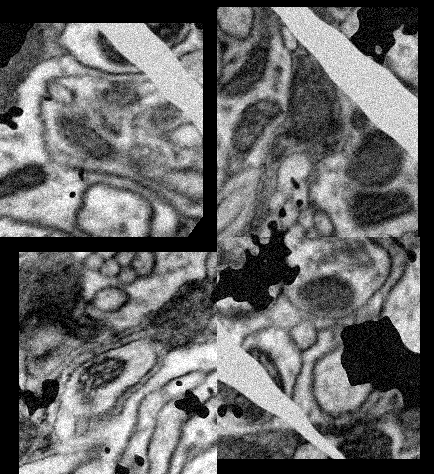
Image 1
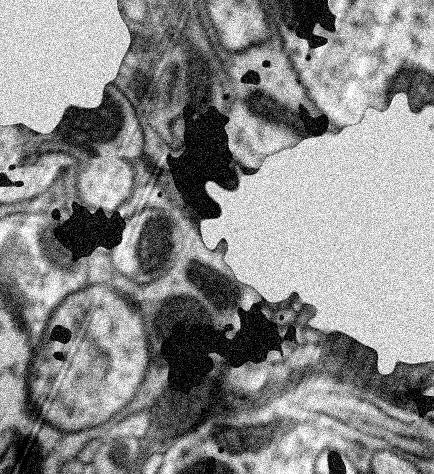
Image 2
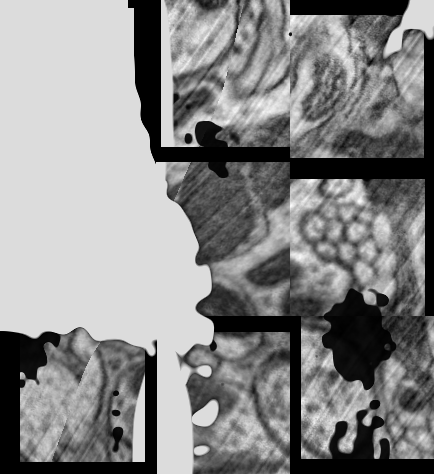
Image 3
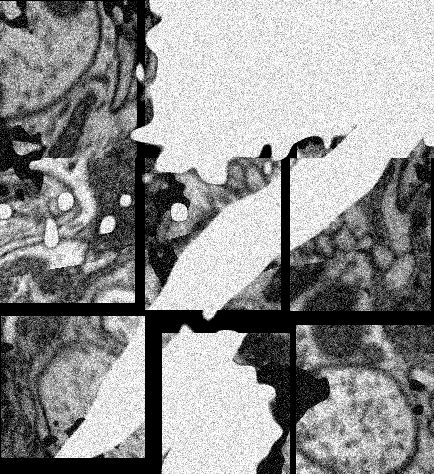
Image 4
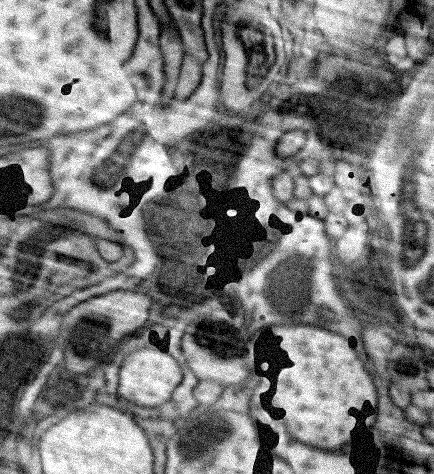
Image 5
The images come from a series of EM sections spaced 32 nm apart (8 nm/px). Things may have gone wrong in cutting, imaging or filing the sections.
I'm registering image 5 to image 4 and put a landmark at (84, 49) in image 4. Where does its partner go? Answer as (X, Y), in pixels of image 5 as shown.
(119, 42)

